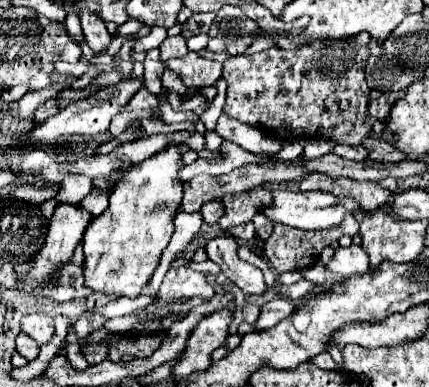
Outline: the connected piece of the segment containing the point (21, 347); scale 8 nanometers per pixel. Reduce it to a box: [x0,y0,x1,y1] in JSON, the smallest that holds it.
[16,333,40,361]

